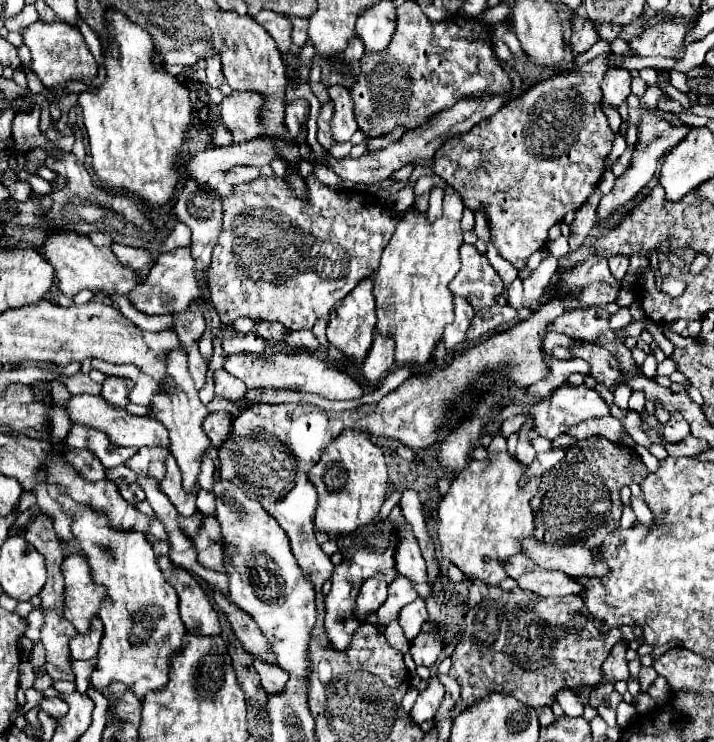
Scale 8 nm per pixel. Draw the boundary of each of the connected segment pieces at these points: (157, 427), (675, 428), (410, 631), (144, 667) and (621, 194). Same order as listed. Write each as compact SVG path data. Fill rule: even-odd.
M90 394L72 396L70 402L68 402L66 412L68 412L72 422L78 422L78 424L102 430L118 446L134 446L134 448L142 448L142 446L162 446L162 448L168 448L170 446L168 430L164 428L164 424L160 424L158 420L154 420L150 416L148 418L140 418L140 416L134 416L134 414L130 414L126 410L114 408L106 400L102 400L100 396L90 396Z
M678 412L670 414L670 420L664 424L664 440L676 444L676 442L680 442L682 438L686 438L688 434L690 434L690 426L688 426L688 422L682 418L682 414L678 414Z
M420 598L406 604L398 614L398 622L400 622L400 628L404 630L404 636L408 638L408 642L412 642L420 634L422 624L428 622L426 604Z
M56 484L48 486L48 494L58 500L64 510L64 514L68 514L72 518L72 534L78 542L80 552L86 556L88 566L90 566L90 574L92 580L96 584L102 584L108 588L108 600L104 600L98 618L104 624L104 636L100 640L100 650L98 650L98 666L92 672L92 688L100 690L100 692L108 692L108 686L112 682L122 682L128 688L134 688L132 692L136 694L136 698L144 698L146 692L150 690L160 690L164 688L164 684L168 682L168 658L174 654L174 650L180 648L182 644L182 636L186 632L184 622L180 620L178 614L178 600L176 600L176 590L164 580L158 562L156 562L156 554L152 552L152 542L146 538L146 534L138 532L138 530L116 530L108 524L108 516L104 512L96 512L90 506L84 504L76 504L71 498L62 496L58 492Z
M642 108L642 122L638 126L638 144L634 148L634 156L632 156L632 164L630 168L616 180L614 188L602 198L600 206L598 206L598 220L604 220L608 218L614 210L618 210L620 206L624 206L626 202L630 202L656 174L656 166L658 166L658 160L670 150L674 148L676 144L680 144L680 140L684 140L684 136L688 136L692 128L690 126L672 126L668 124L666 120L662 120L654 110L646 110Z

